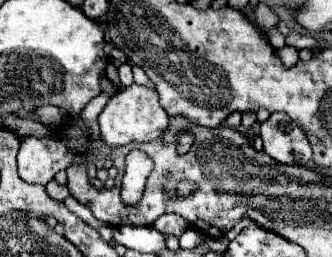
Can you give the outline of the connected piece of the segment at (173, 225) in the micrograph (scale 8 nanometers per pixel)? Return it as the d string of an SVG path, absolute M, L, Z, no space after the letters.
M165 214L157 218L153 226L163 234L173 234L173 236L181 236L185 230L189 230L189 222L185 222L185 218L181 218L179 214Z

